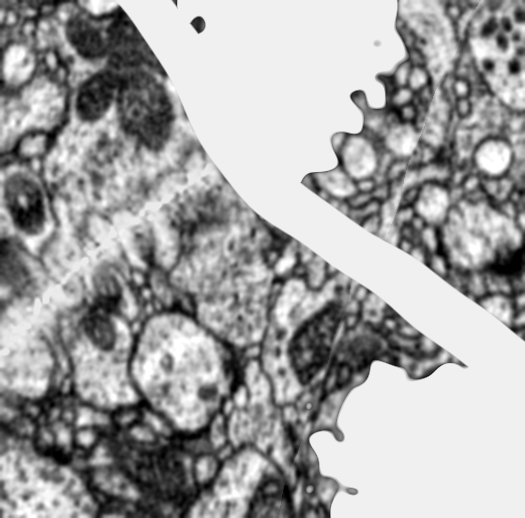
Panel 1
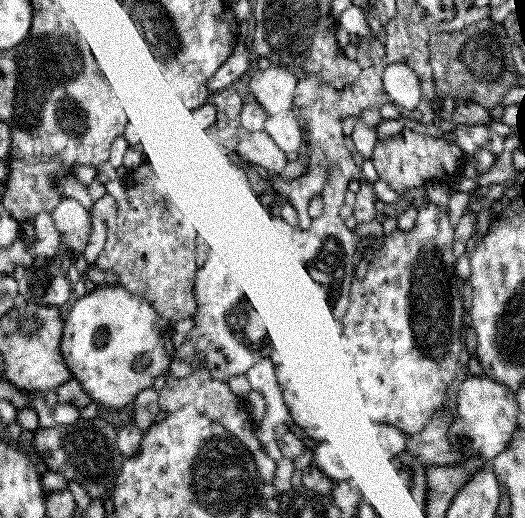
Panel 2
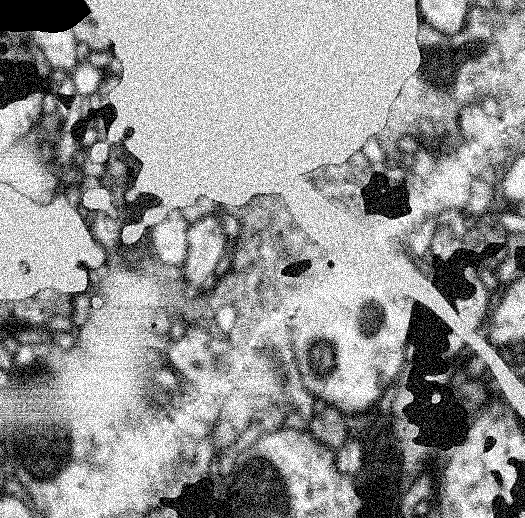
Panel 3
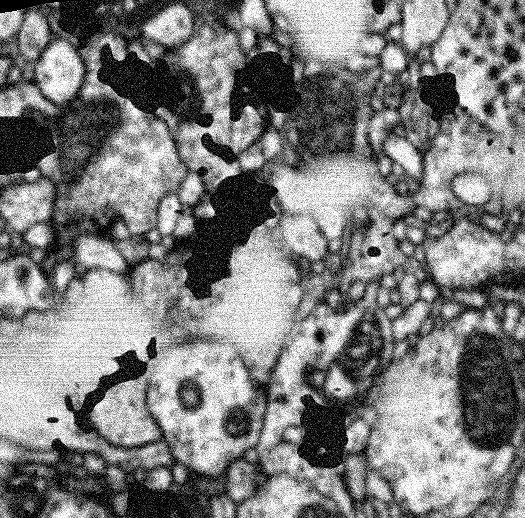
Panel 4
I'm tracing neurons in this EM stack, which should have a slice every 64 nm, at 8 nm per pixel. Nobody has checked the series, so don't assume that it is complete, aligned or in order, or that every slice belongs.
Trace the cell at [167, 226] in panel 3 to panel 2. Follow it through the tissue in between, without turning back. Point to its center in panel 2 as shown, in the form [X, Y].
[281, 124]

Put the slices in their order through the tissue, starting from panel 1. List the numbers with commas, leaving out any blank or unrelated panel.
1, 2, 4, 3

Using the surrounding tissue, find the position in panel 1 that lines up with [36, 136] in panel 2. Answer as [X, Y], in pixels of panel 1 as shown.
[96, 117]

